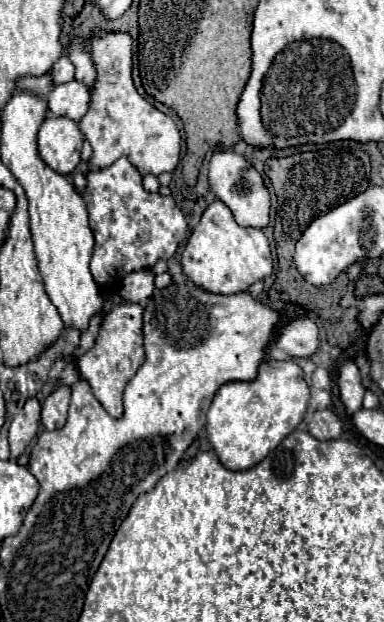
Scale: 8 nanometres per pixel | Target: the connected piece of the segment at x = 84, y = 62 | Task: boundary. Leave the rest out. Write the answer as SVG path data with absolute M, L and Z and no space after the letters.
M75 40L75 42L71 44L71 48L69 48L69 58L71 58L73 66L75 66L75 80L79 80L79 82L87 84L89 88L93 88L95 76L97 76L95 64L93 64L91 56L83 50L83 44L81 44L81 42Z

